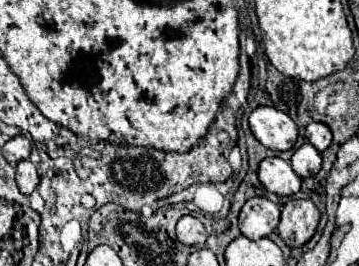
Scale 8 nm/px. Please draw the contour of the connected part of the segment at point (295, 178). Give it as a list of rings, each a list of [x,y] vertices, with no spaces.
[[[266,157],[258,169],[260,183],[276,195],[294,195],[300,191],[302,177],[294,173],[292,165],[280,157]]]

